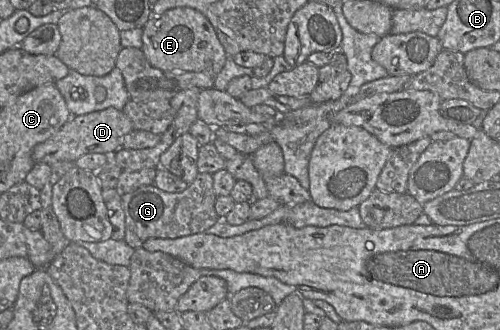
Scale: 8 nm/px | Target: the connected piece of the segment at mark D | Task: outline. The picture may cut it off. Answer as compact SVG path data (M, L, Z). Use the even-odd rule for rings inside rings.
M113 107L72 116L57 133L33 148L32 158L35 163L53 164L58 161L75 162L81 156L89 153L113 155L122 148L125 135L133 130L133 124L125 113Z

